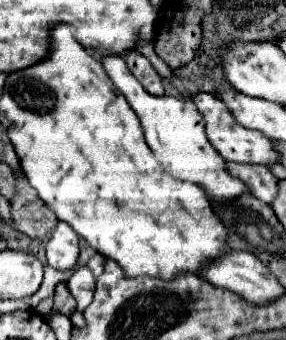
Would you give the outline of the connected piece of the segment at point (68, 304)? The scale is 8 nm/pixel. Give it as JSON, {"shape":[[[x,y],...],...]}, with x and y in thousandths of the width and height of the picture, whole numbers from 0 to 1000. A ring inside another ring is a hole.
{"shape":[[[203,835],[196,853],[189,853],[189,906],[182,906],[182,918],[245,929],[259,918],[259,906],[266,906],[266,888],[259,888],[252,865],[238,859],[231,835]]]}

